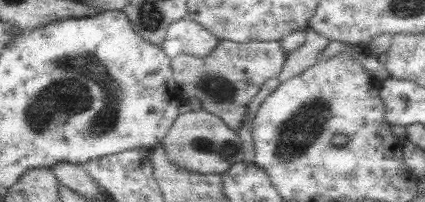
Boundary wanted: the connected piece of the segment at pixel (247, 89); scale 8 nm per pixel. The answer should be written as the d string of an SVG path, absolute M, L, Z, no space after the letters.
M220 40L218 45L204 57L180 54L172 59L171 68L175 82L188 99L196 97L202 109L224 120L224 123L240 133L240 126L247 120L248 104L260 91L262 84L281 73L287 54L277 41L248 41L238 43Z

